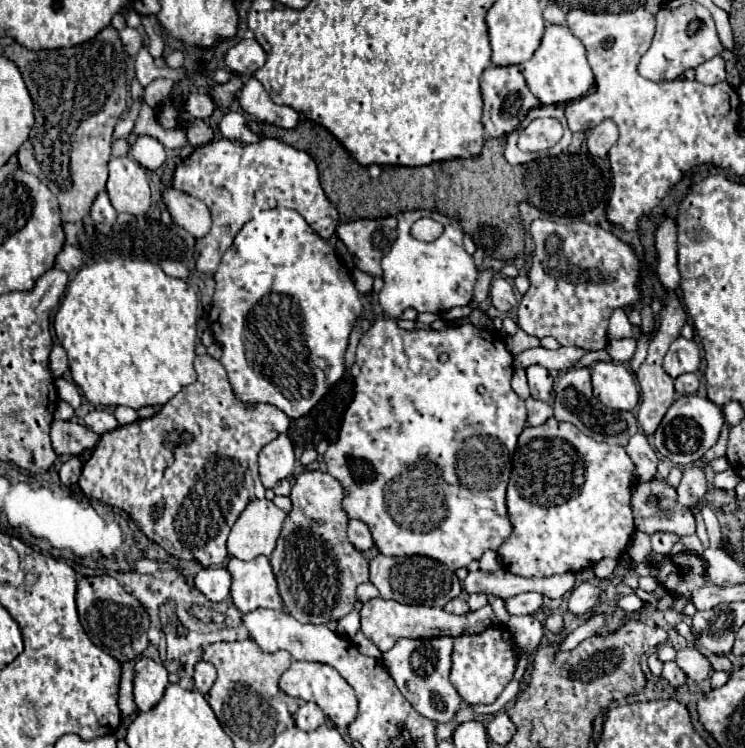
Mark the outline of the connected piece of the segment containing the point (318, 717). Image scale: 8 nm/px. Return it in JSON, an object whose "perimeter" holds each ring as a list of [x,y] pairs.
{"perimeter":[[[304,703],[294,715],[292,715],[296,727],[300,727],[302,731],[314,731],[318,725],[326,723],[324,713],[320,711],[320,707],[316,703]]]}

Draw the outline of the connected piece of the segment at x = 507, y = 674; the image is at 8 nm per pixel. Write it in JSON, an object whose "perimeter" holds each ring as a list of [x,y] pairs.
{"perimeter":[[[490,627],[478,635],[460,635],[454,639],[450,683],[466,703],[470,705],[494,703],[508,685],[508,681],[514,677],[514,671],[516,671],[514,639],[506,627]]]}

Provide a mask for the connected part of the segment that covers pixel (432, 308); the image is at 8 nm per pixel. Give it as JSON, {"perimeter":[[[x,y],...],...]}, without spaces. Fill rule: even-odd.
{"perimeter":[[[404,211],[396,219],[398,237],[392,249],[382,259],[384,289],[380,291],[380,305],[386,315],[398,319],[406,309],[416,309],[418,313],[444,313],[452,307],[468,305],[474,297],[474,285],[480,271],[474,265],[474,257],[468,255],[462,245],[464,231],[460,221],[434,211]],[[424,215],[432,215],[432,219],[444,225],[444,233],[432,243],[422,243],[410,235],[412,223]]]}

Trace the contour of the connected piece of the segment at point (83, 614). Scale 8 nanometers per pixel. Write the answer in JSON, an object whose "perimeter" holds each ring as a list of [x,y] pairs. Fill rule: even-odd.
{"perimeter":[[[110,575],[80,579],[76,593],[76,607],[80,623],[90,641],[100,649],[104,649],[108,655],[112,655],[114,659],[118,659],[120,663],[138,659],[148,647],[146,631],[150,627],[150,621],[146,609],[140,605],[140,601],[136,601],[130,593],[126,593],[124,587]]]}

